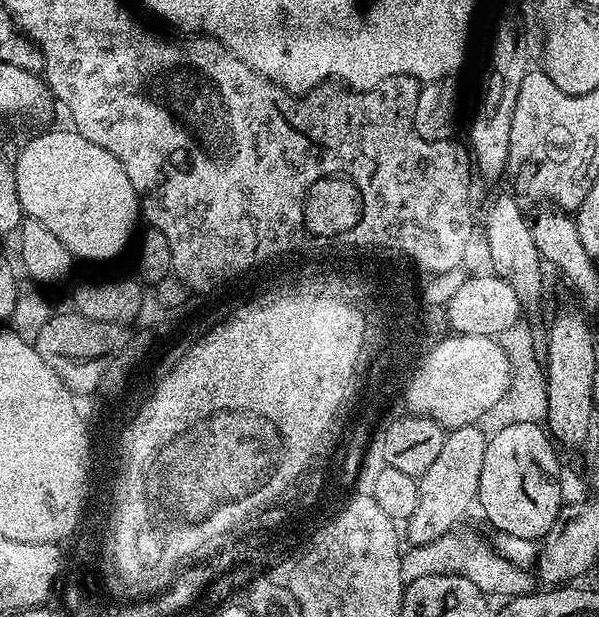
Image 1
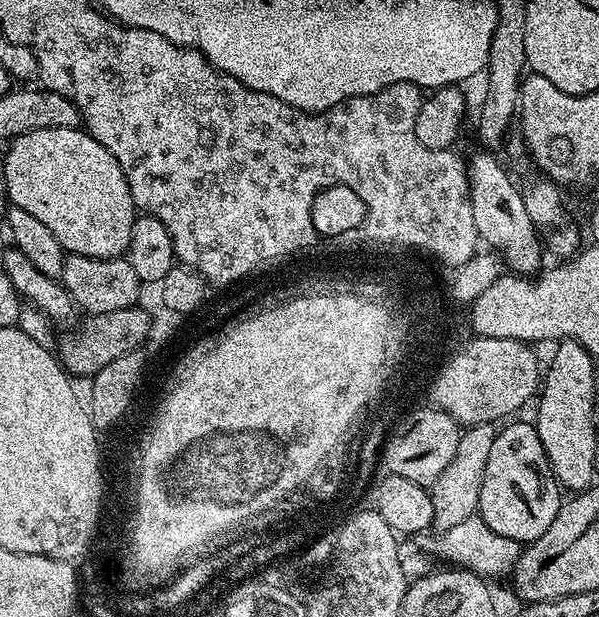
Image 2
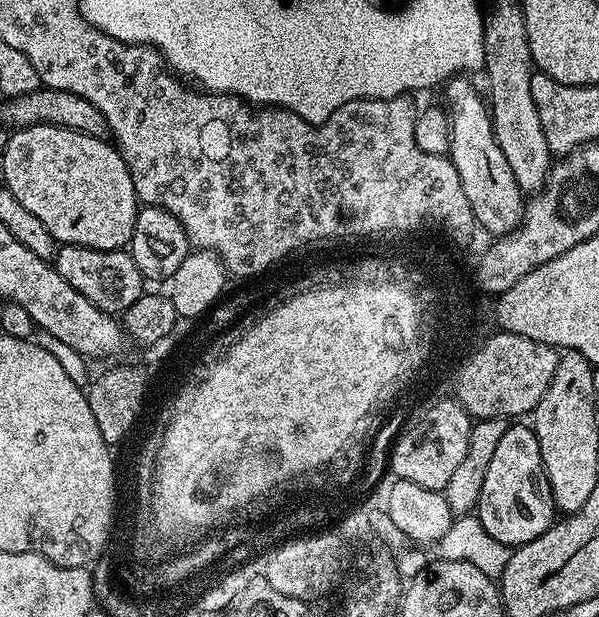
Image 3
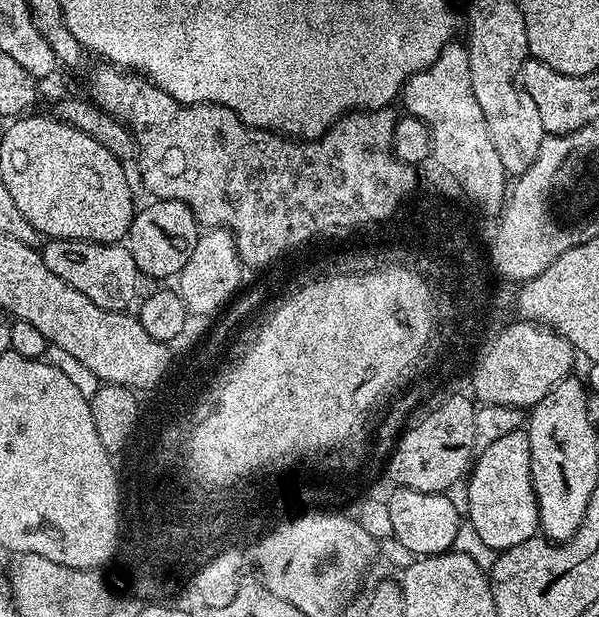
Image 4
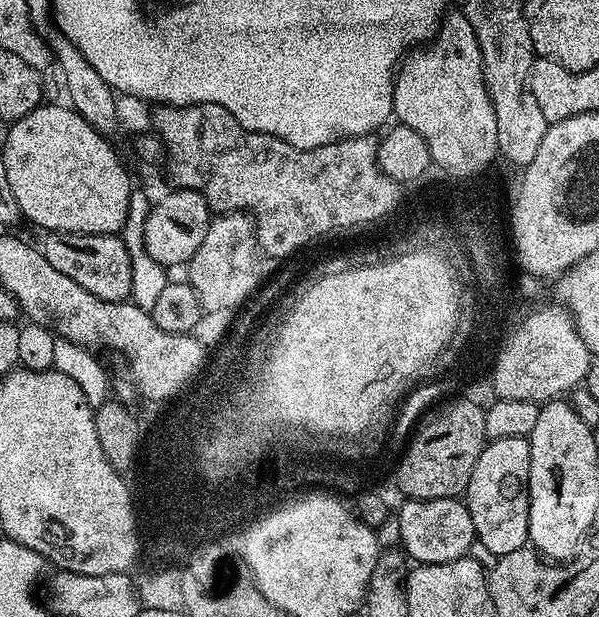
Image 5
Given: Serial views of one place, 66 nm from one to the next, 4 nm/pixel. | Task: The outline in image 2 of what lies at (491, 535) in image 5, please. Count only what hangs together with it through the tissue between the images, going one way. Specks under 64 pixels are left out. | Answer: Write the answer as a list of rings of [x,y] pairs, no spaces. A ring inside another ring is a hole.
[[[508,422],[504,425],[505,428],[501,427],[497,431],[496,437],[494,438],[494,446],[490,449],[490,459],[486,462],[486,474],[482,478],[482,494],[480,495],[480,506],[478,514],[482,519],[485,520],[486,525],[490,530],[494,530],[497,534],[502,534],[505,538],[516,539],[523,546],[527,546],[532,541],[542,538],[542,534],[546,534],[546,530],[550,530],[550,526],[554,522],[554,518],[562,511],[562,500],[560,504],[560,495],[562,495],[562,489],[559,482],[556,480],[554,470],[550,466],[550,458],[546,458],[546,450],[542,450],[542,438],[538,438],[538,430],[536,429],[535,423],[528,422],[528,424],[512,424],[516,422]]]

